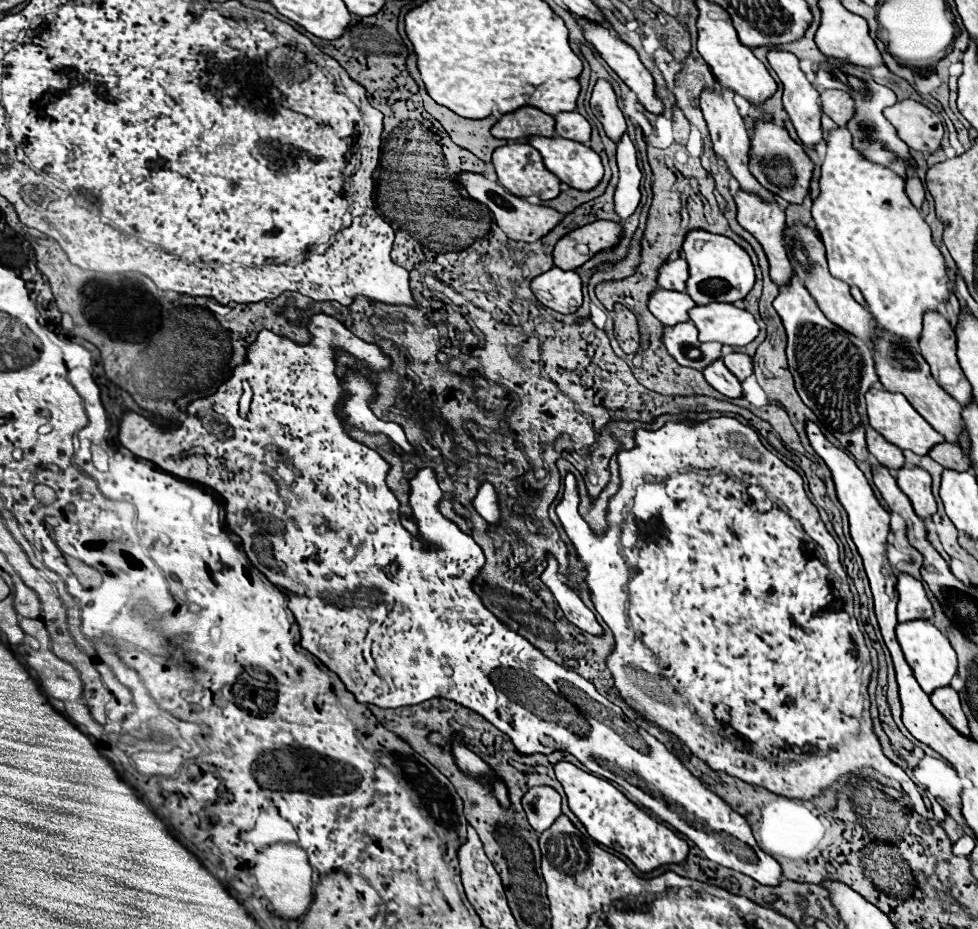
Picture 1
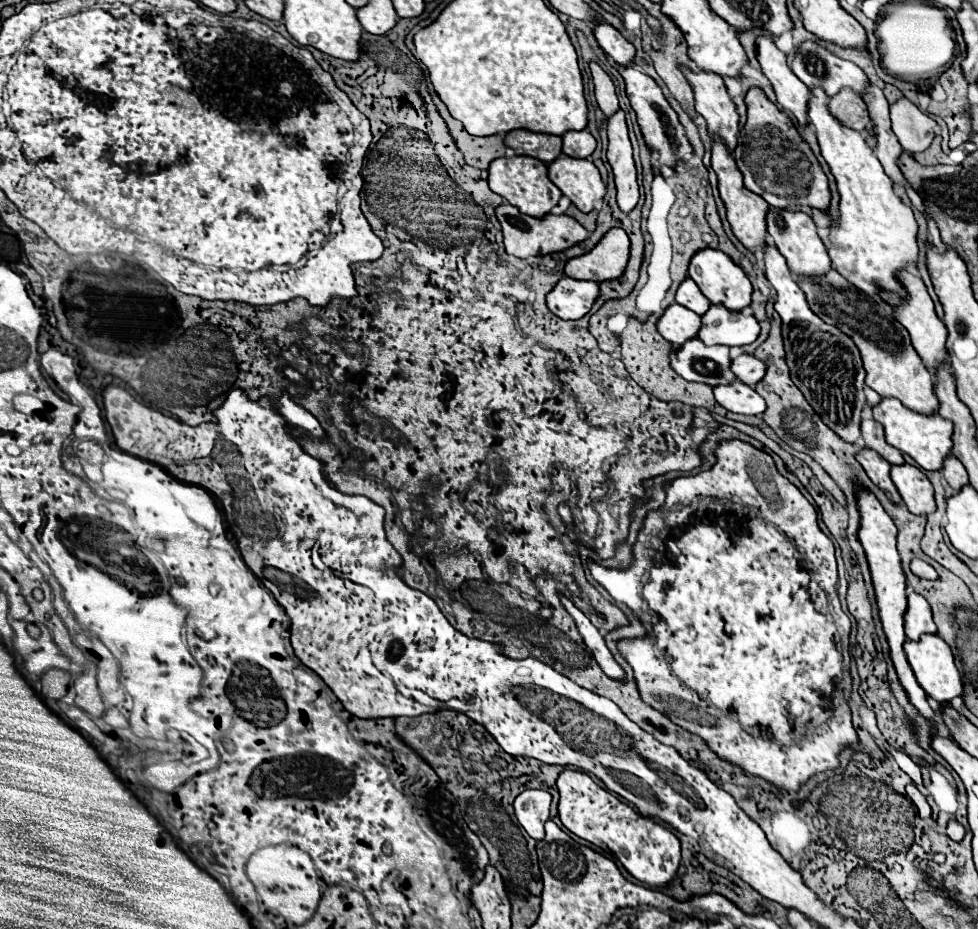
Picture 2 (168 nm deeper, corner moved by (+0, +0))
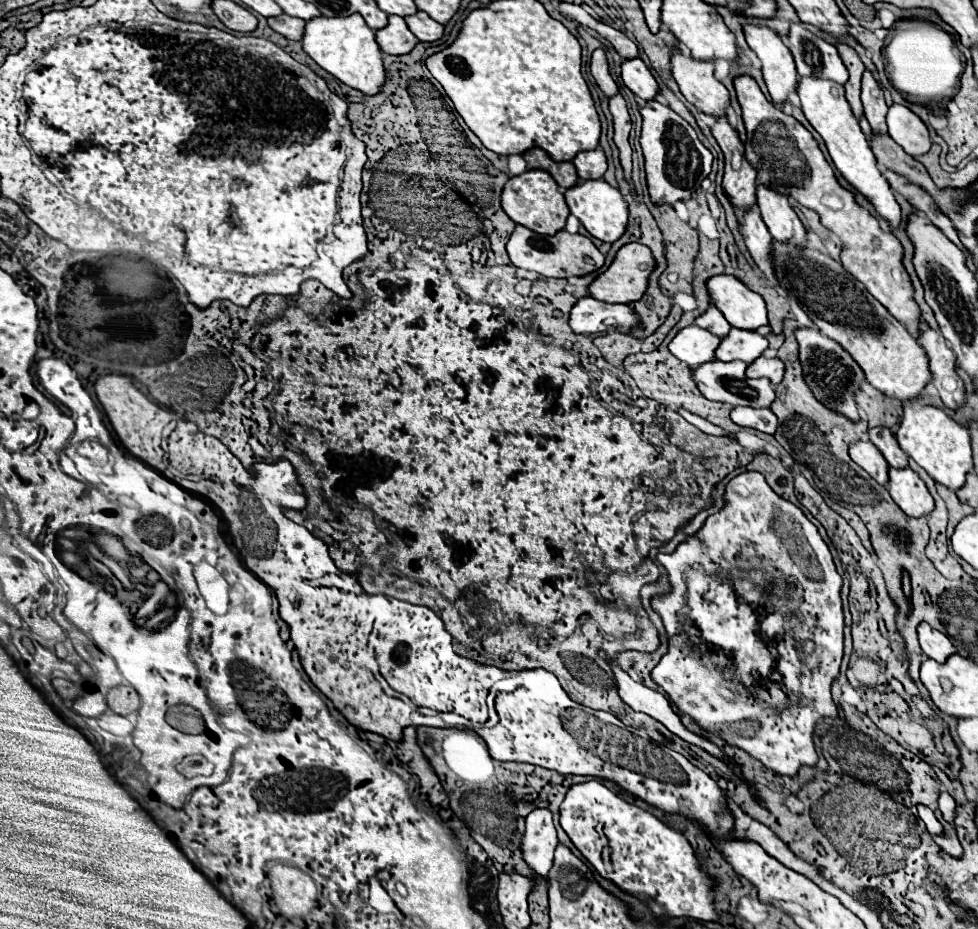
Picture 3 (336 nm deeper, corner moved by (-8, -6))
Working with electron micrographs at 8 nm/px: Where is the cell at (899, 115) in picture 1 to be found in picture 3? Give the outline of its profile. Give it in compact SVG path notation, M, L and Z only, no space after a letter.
M892 105L886 115L890 137L912 157L924 155L930 149L926 125L904 105Z

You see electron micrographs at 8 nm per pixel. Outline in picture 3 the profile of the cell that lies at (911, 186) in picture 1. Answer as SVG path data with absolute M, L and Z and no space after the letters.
M866 69L864 79L862 79L862 105L866 111L866 119L872 129L878 133L886 133L886 103L884 103L884 93L872 73Z

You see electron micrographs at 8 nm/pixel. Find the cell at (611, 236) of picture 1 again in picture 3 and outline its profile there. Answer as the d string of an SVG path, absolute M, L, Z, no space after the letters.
M642 243L624 245L614 263L590 287L590 295L604 303L634 303L642 299L648 289L648 277L656 261L652 251Z

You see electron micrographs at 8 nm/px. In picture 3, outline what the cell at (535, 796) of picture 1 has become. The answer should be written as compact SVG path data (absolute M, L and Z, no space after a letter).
M534 809L526 817L526 831L520 843L522 859L532 871L534 879L548 881L548 871L552 867L556 845L558 839L552 823L552 813L548 809Z

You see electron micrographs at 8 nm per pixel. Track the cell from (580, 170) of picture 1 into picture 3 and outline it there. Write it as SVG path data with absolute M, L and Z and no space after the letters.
M598 179L598 181L580 181L578 185L570 187L566 193L566 203L572 215L578 217L578 221L586 227L586 231L604 241L604 243L614 243L618 241L626 229L628 229L628 203L624 201L624 197L620 195L618 189L610 187L606 181Z

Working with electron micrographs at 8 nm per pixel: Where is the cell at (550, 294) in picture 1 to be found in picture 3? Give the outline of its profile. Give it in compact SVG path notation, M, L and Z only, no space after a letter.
M594 297L580 299L570 313L570 327L574 333L596 335L614 329L626 329L630 335L640 325L640 317L628 305L602 303Z

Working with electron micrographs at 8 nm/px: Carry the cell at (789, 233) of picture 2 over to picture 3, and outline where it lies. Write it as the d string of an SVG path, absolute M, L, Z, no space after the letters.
M756 187L758 207L770 235L782 243L794 243L798 247L806 245L806 229L794 209L788 203L786 195L772 191L770 187Z

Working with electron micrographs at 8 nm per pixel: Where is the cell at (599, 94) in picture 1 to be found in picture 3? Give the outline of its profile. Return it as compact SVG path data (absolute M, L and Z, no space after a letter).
M596 49L596 51L592 53L592 63L590 63L590 69L592 69L592 75L594 75L594 79L596 79L598 87L604 91L604 95L606 95L606 97L616 95L618 85L616 85L616 81L614 81L614 79L612 79L612 75L610 75L610 69L608 69L608 59L606 59L604 49Z

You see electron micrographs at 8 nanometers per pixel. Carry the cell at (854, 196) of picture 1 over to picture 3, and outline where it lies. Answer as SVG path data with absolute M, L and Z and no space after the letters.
M800 77L798 79L798 87L796 93L800 97L800 105L802 111L808 119L808 123L820 133L820 137L824 139L828 153L836 165L836 169L860 191L864 193L870 203L876 207L876 213L888 221L890 225L900 225L902 213L900 213L900 205L896 203L892 189L888 187L888 181L884 179L884 175L878 171L876 167L876 157L870 149L870 143L866 139L866 135L862 133L858 119L852 115L852 109L844 97L844 85L840 83L832 83L832 81L820 81L820 79L812 79L812 77Z

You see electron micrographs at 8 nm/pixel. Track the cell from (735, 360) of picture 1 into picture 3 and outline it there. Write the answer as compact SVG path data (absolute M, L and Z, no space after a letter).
M760 355L750 367L748 367L748 377L768 377L772 383L780 383L784 377L784 363L780 359L768 359Z

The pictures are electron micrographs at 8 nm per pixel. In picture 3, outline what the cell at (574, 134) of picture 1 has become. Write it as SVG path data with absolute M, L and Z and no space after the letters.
M602 149L582 151L576 155L576 159L572 163L576 165L580 179L602 179L608 169L606 155Z

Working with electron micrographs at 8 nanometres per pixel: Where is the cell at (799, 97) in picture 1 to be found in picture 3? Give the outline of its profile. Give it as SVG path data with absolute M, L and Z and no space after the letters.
M742 23L744 37L748 47L758 55L762 63L764 83L774 101L788 101L788 95L794 93L798 75L790 49L784 45L778 33L766 25Z

